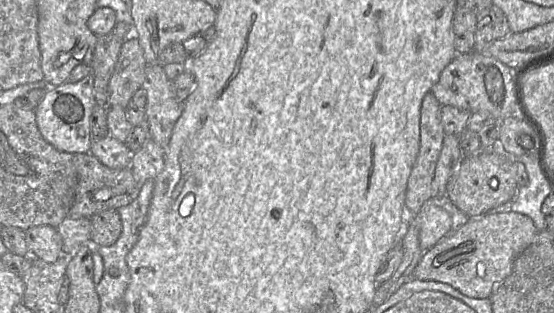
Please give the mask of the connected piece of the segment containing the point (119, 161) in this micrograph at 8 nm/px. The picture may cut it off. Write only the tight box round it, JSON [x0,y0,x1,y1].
[90,133,132,168]

